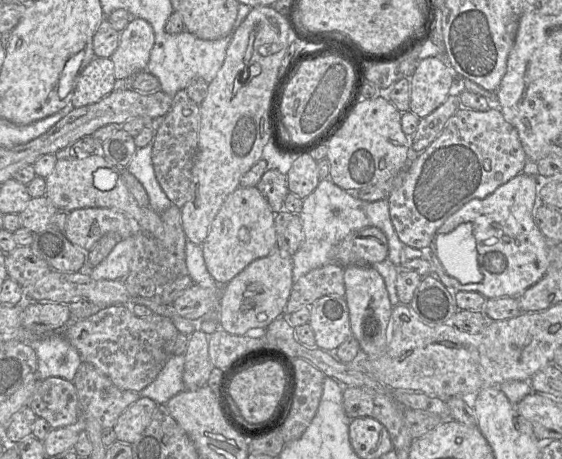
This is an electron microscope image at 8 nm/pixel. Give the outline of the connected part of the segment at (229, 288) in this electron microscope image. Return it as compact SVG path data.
M276 248L269 255L252 261L222 286L217 306L219 328L231 334L244 335L252 328L266 328L284 315L293 285L291 256Z

